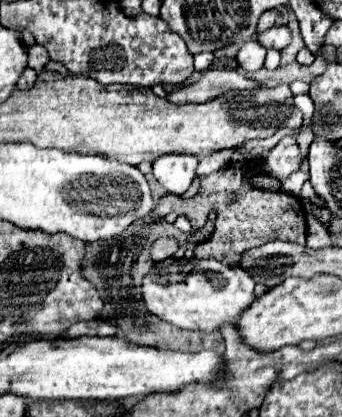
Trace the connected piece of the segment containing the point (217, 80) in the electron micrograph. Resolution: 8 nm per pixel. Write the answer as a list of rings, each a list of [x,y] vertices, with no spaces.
[[[208,69],[202,73],[202,79],[192,85],[182,85],[180,89],[168,93],[168,101],[172,103],[204,103],[210,101],[230,89],[256,89],[258,83],[240,75],[234,69]]]

